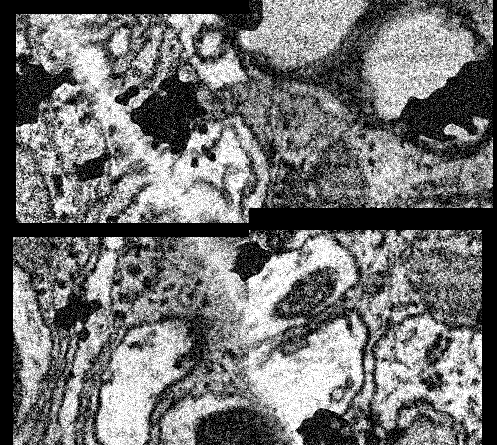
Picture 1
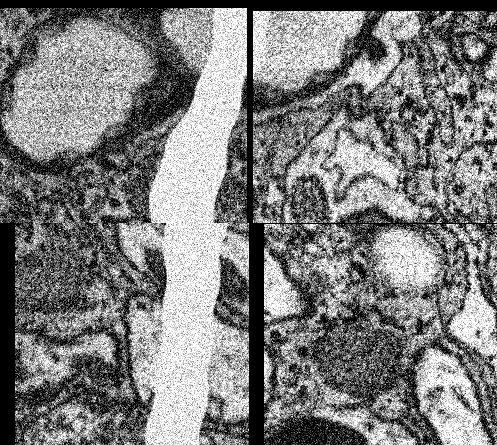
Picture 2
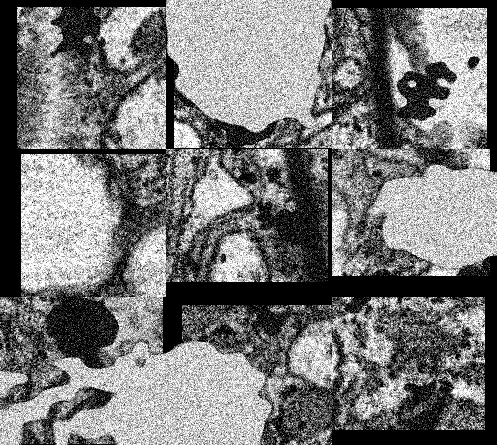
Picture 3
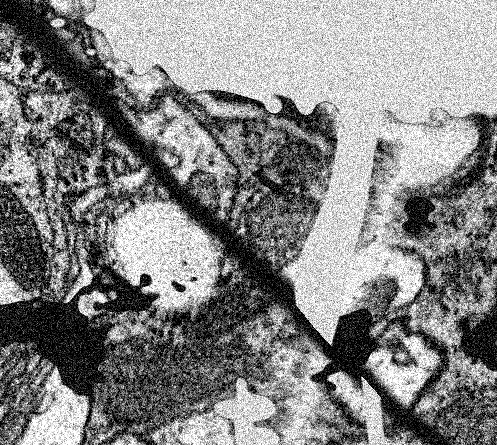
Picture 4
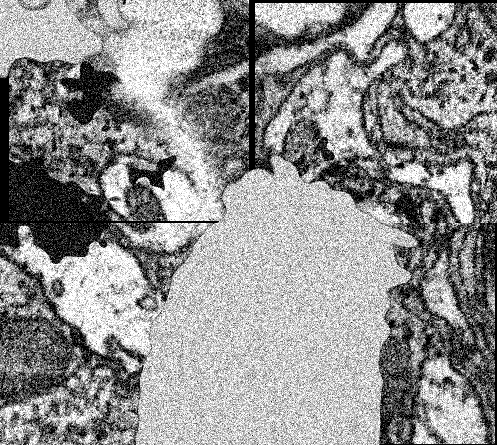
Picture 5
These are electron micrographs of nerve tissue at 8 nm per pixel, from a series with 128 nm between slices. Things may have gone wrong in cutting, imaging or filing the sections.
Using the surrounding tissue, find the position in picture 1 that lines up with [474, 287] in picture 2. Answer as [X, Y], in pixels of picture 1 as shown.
[100, 268]

